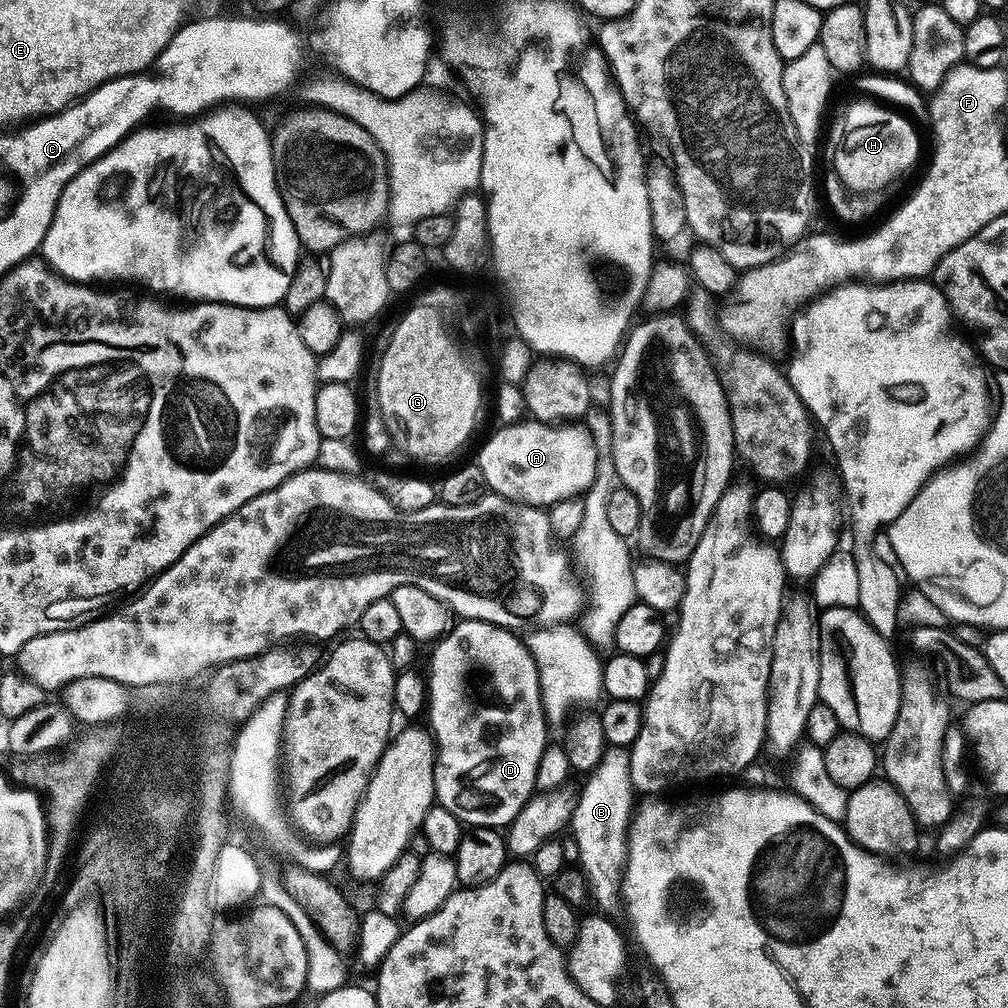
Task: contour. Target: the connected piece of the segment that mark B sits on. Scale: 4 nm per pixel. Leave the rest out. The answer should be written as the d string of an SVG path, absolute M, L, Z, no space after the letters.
M605 747L600 761L587 773L584 789L578 792L575 797L576 805L572 811L572 819L570 821L570 833L572 832L572 840L576 843L576 848L580 851L579 867L588 878L590 885L590 896L601 913L612 914L617 911L618 895L620 893L620 879L624 876L624 863L628 860L628 826L631 815L634 811L634 800L632 804L632 796L634 797L634 789L632 787L632 779L630 778L630 758L628 757L629 749Z

